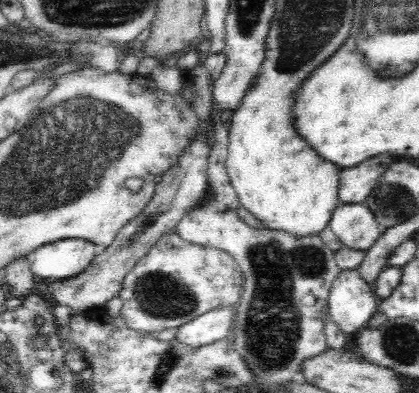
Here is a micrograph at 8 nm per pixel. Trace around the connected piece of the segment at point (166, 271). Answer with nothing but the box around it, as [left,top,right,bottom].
[119,232,244,333]

